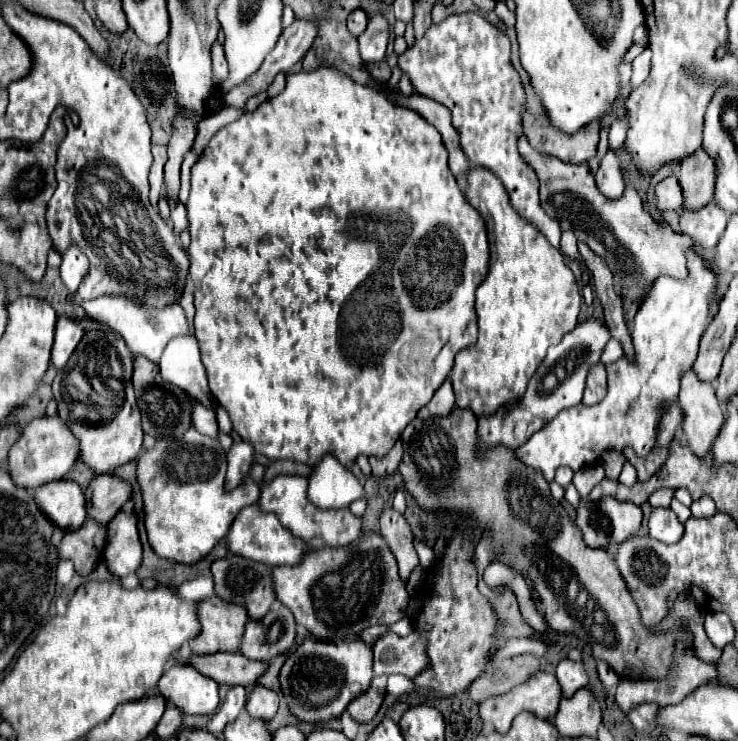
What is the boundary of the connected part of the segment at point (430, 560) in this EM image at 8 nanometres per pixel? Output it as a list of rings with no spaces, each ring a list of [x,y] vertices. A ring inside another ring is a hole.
[[[417,536],[413,538],[413,546],[415,546],[415,550],[417,551],[420,565],[424,569],[429,569],[432,567],[435,560],[433,548],[425,544],[423,540],[419,540]]]

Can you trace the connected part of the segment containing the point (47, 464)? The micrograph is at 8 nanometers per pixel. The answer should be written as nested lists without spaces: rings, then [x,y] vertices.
[[[45,416],[29,422],[21,430],[17,442],[9,450],[7,472],[11,474],[13,482],[19,484],[19,488],[27,488],[29,492],[33,492],[41,484],[47,484],[51,480],[61,480],[77,458],[79,458],[79,440],[69,432],[67,424],[59,416],[53,418]]]

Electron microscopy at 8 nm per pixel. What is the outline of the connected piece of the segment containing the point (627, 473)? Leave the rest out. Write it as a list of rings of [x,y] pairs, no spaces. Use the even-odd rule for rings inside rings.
[[[625,462],[625,466],[623,466],[623,470],[619,474],[619,482],[625,486],[633,486],[637,482],[637,472],[629,462]]]

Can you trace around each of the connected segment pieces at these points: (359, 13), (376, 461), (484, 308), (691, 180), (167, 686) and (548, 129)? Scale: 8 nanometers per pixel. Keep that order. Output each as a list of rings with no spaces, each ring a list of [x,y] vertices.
[[[353,10],[347,18],[347,28],[353,36],[363,34],[363,30],[367,28],[367,14],[363,10]]]
[[[397,440],[387,456],[383,456],[383,458],[369,458],[373,476],[375,478],[385,478],[385,476],[393,474],[397,470],[397,466],[399,466],[401,458],[403,458],[403,440]]]
[[[471,168],[467,178],[459,182],[465,198],[485,220],[489,240],[493,242],[495,236],[495,256],[489,264],[487,278],[475,294],[479,322],[477,342],[455,356],[451,382],[459,408],[471,408],[477,416],[487,416],[523,396],[527,380],[535,374],[547,348],[559,344],[559,340],[575,328],[581,294],[561,252],[551,248],[547,238],[513,210],[507,190],[497,176],[483,168]]]
[[[701,148],[693,152],[679,168],[679,184],[685,196],[685,208],[699,210],[713,200],[715,194],[715,164]]]
[[[173,664],[163,672],[157,684],[159,694],[175,704],[183,714],[211,716],[219,706],[219,684],[191,668],[189,664]]]
[[[525,88],[525,112],[523,112],[521,124],[523,124],[523,132],[525,132],[527,140],[529,140],[529,144],[531,144],[535,150],[543,152],[543,154],[551,154],[551,156],[555,156],[555,158],[559,158],[559,160],[563,160],[563,162],[569,162],[569,164],[581,164],[581,162],[585,162],[585,160],[589,160],[589,158],[595,156],[597,142],[599,142],[599,122],[587,124],[585,128],[581,128],[581,130],[579,130],[577,134],[573,134],[573,136],[561,134],[559,130],[555,130],[555,128],[549,124],[547,114],[545,114],[541,102],[537,100],[537,96],[533,94],[531,88]]]

